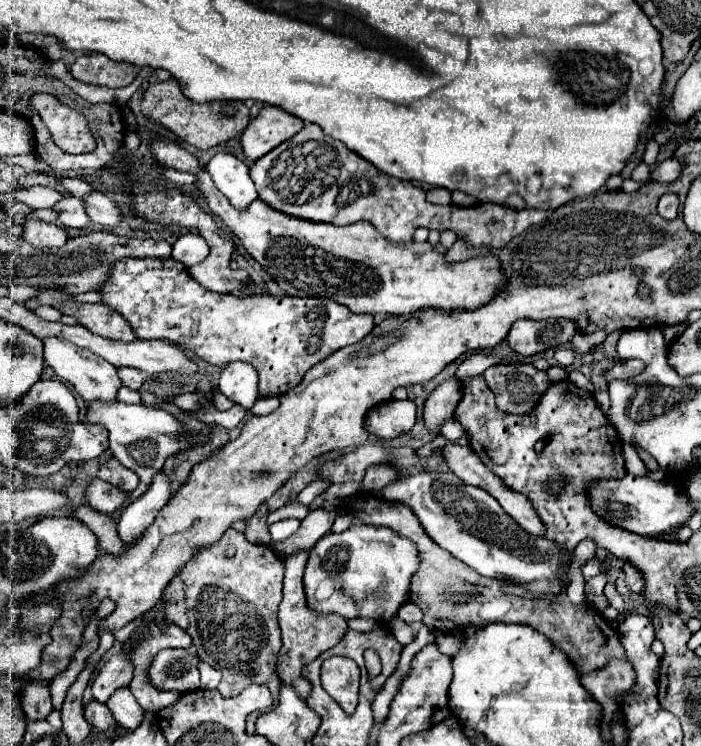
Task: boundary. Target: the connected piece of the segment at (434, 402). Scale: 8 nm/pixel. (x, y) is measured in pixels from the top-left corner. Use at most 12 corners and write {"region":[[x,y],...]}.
{"region":[[442,382],[430,392],[422,410],[430,434],[440,436],[452,420],[460,382]]}

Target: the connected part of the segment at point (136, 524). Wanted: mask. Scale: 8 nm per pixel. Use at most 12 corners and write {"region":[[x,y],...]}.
{"region":[[160,470],[152,488],[134,500],[118,520],[124,544],[136,542],[172,490]]}

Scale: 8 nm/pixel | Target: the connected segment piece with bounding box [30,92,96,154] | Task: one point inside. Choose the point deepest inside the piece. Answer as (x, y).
(71, 130)

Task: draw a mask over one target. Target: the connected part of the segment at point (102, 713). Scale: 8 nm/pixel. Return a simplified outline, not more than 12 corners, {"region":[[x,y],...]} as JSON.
{"region":[[90,700],[84,706],[86,720],[96,730],[108,730],[114,724],[106,704]]}

